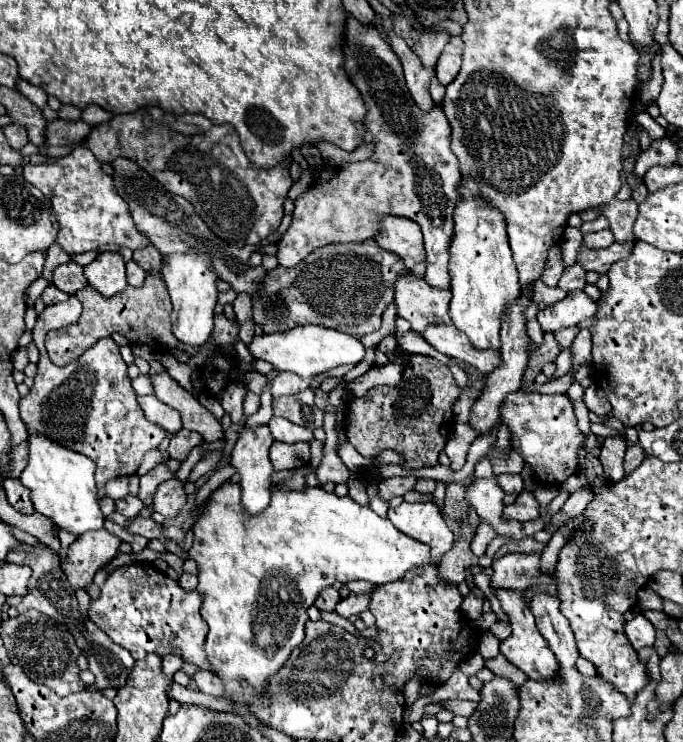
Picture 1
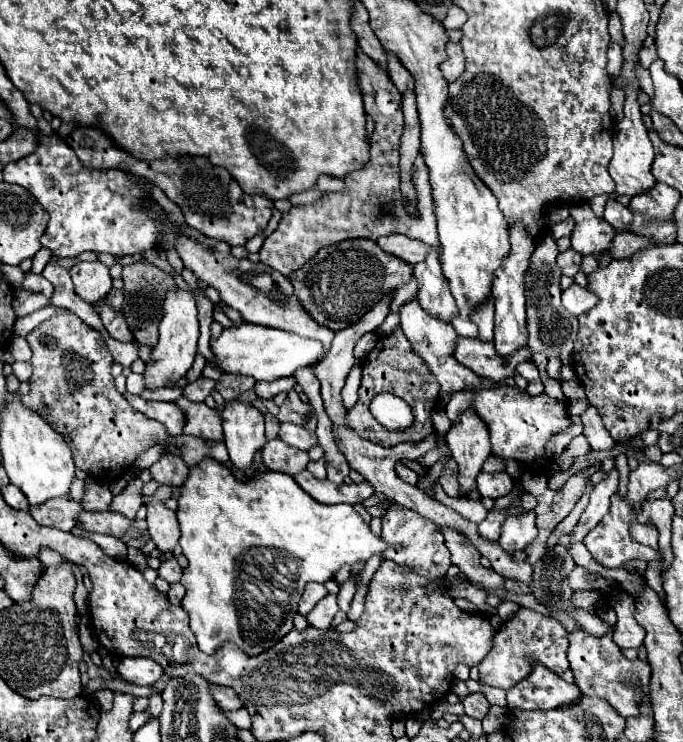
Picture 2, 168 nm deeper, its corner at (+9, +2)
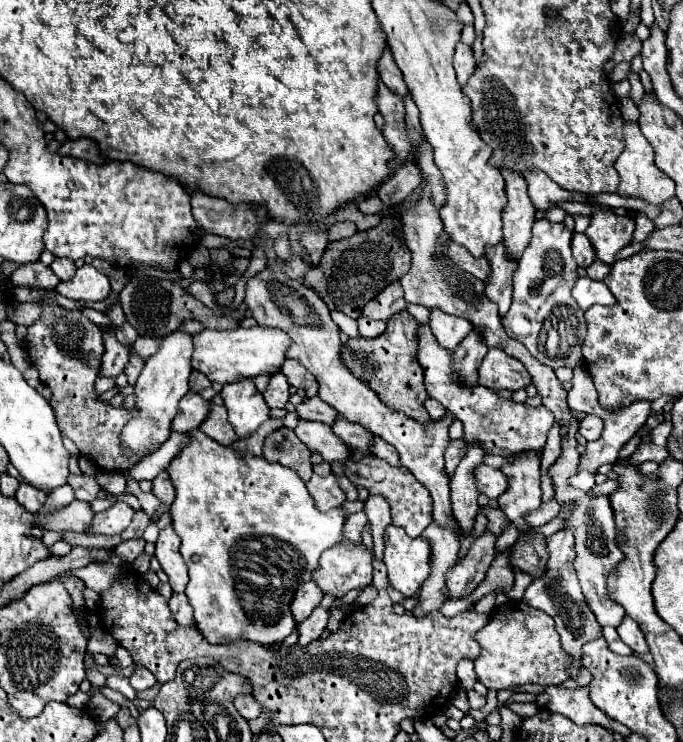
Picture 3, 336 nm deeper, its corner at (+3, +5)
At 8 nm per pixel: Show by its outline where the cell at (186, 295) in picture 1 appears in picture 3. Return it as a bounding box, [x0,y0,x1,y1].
[121,332,193,456]

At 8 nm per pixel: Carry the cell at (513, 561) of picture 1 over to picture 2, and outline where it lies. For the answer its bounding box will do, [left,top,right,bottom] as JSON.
[499,513,537,551]

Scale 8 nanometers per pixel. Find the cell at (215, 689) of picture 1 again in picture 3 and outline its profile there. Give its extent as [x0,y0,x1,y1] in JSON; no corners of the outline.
[233,696,261,720]

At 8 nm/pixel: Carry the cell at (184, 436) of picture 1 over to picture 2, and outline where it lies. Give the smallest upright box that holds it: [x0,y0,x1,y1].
[149,453,189,487]

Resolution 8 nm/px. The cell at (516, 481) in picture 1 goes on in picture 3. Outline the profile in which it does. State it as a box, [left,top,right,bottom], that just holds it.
[475,464,507,498]

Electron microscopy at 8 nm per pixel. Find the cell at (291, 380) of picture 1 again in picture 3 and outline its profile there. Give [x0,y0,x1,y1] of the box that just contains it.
[263,372,289,408]

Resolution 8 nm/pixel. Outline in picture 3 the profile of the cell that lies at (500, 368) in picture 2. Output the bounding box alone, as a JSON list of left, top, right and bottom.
[479,348,531,390]

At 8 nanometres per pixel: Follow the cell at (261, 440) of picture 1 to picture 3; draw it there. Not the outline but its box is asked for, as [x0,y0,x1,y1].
[221,378,269,438]

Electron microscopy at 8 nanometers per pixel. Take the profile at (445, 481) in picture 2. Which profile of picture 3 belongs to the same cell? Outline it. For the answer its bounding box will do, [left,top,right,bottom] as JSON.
[445,438,465,474]

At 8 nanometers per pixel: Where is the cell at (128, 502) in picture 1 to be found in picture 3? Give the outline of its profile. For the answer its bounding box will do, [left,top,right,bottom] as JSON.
[67,474,101,502]

